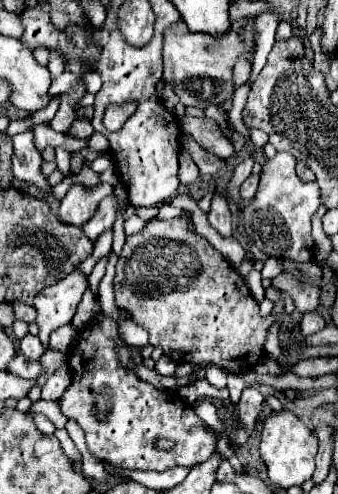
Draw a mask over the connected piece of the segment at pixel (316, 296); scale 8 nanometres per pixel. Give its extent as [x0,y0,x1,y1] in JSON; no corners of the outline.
[274,274,320,312]

